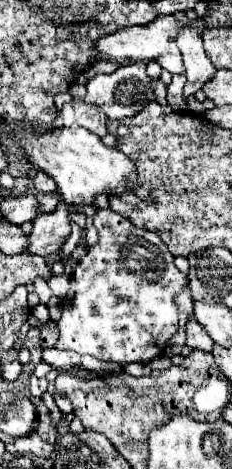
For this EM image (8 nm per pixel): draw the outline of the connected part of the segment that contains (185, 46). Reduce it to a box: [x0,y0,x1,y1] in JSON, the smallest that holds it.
[178,26,216,96]

